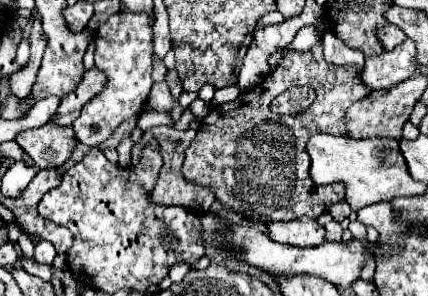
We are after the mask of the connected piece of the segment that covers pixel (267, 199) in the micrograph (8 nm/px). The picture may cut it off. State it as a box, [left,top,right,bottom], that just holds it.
[182,46,370,224]

